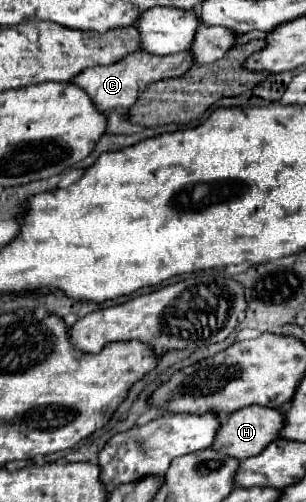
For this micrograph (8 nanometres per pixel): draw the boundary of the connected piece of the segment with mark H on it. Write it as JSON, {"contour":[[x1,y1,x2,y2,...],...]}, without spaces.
{"contour":[[257,405,243,407,229,413,227,421,221,423,211,449,233,459,253,457,277,439,277,429,281,429,281,411]]}

